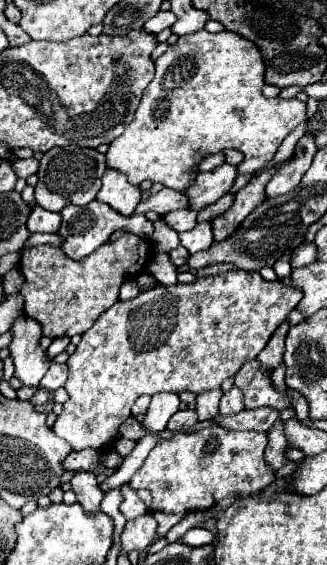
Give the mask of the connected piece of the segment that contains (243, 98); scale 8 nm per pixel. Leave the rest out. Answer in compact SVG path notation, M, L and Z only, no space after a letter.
M205 29L197 31L197 33L191 33L191 35L185 35L185 37L179 37L175 45L171 45L157 61L155 61L155 77L153 81L147 85L143 97L141 97L141 103L135 111L135 117L133 121L125 127L125 131L109 145L109 151L107 151L107 169L115 169L115 171L121 171L127 175L129 183L131 185L141 185L145 179L151 179L153 183L163 183L165 187L169 189L175 189L175 191L185 191L185 185L191 185L193 183L193 177L197 175L197 165L201 163L201 159L207 155L207 153L219 153L219 151L225 151L225 149L237 149L244 155L244 162L238 166L238 174L255 173L257 169L261 169L263 165L267 165L277 147L281 145L281 141L291 133L291 129L299 123L305 123L307 121L307 115L305 115L305 103L299 101L299 99L265 99L261 89L265 85L263 81L263 73L265 73L265 65L261 61L261 53L257 49L257 45L253 45L253 41L237 35L237 33L231 33L231 31L223 31L223 33L209 33Z

